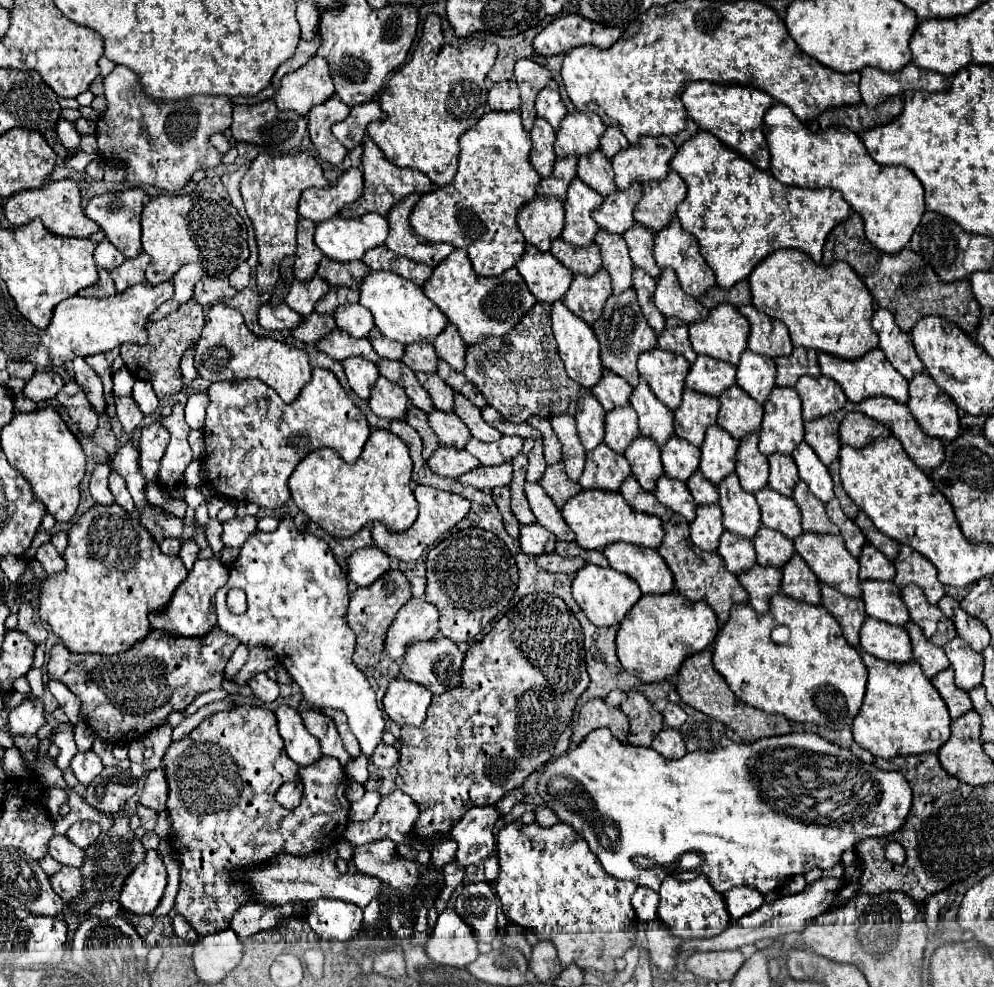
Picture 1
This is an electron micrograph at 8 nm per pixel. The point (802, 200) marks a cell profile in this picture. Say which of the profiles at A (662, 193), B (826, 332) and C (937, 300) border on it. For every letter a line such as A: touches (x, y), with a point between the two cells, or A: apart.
A: touches (686, 189)
B: touches (781, 249)
C: touches (830, 232)

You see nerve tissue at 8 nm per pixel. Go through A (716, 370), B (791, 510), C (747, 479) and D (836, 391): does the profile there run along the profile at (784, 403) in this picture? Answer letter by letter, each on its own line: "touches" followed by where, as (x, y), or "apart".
A: apart
B: apart
C: touches (758, 447)
D: touches (801, 403)

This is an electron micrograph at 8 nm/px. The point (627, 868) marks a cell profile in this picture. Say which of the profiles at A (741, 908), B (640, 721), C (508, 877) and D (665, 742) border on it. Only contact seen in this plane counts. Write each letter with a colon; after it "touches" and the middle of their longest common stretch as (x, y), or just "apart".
A: touches (746, 885)
B: touches (638, 745)
C: touches (596, 854)
D: touches (667, 757)

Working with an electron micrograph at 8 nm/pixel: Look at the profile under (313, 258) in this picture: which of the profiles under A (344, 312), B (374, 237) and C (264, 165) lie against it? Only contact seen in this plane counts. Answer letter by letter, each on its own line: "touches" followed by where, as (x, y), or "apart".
A: apart
B: touches (316, 243)
C: touches (296, 236)

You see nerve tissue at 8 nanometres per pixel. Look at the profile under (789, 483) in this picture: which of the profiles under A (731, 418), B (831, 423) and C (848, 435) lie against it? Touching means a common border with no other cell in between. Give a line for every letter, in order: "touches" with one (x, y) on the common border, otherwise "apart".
A: apart
B: apart
C: apart

